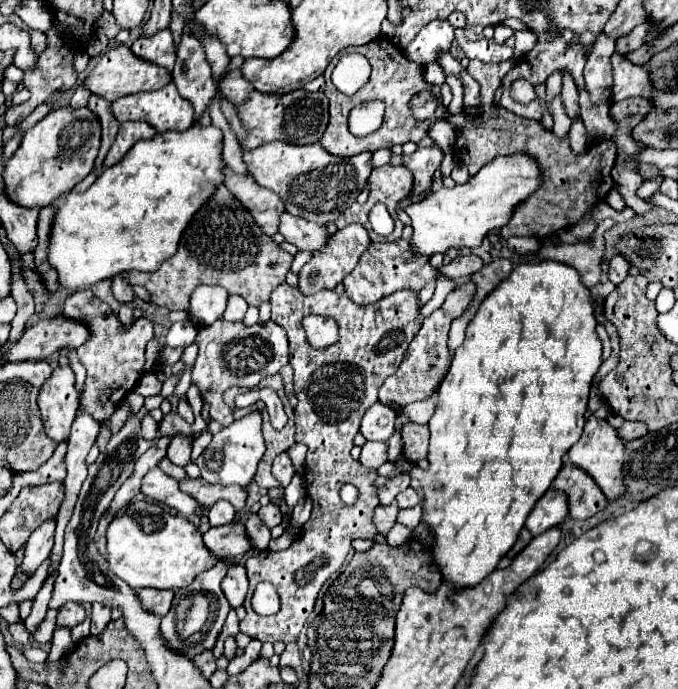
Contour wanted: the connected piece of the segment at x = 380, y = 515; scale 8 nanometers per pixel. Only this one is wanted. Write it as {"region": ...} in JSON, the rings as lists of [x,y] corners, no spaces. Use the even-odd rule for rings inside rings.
{"region":[[[396,503],[378,505],[374,509],[374,525],[376,525],[376,529],[378,529],[380,535],[386,535],[390,531],[390,527],[396,523],[396,515],[398,515]]]}

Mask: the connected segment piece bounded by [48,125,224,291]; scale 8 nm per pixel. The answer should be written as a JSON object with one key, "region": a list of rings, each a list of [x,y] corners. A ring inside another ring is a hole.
{"region":[[[194,125],[182,133],[166,131],[138,141],[120,163],[104,169],[86,191],[70,191],[60,201],[48,243],[48,263],[56,269],[58,283],[68,291],[78,291],[124,271],[158,269],[166,257],[174,255],[180,233],[198,211],[198,205],[222,183],[222,165],[222,133],[216,127]]]}

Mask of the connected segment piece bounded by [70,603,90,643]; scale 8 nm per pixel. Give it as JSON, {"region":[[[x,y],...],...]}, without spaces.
{"region":[[[80,603],[80,605],[82,605],[84,611],[86,611],[86,619],[84,619],[78,627],[74,627],[74,629],[70,631],[74,643],[80,643],[82,639],[86,639],[86,637],[90,635],[90,603]]]}

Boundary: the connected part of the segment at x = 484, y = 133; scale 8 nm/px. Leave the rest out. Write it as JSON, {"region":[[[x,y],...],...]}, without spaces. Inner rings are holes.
{"region":[[[478,59],[470,61],[468,69],[470,75],[482,85],[482,103],[484,103],[484,117],[478,121],[478,125],[470,125],[464,113],[450,115],[444,105],[438,105],[434,119],[444,117],[456,125],[456,145],[454,153],[460,163],[464,163],[470,171],[470,177],[474,177],[486,163],[496,159],[498,155],[512,155],[512,153],[526,153],[528,157],[536,159],[540,167],[542,185],[538,191],[534,191],[528,199],[516,205],[512,219],[502,227],[500,235],[502,239],[508,239],[510,235],[526,235],[526,237],[546,237],[550,233],[556,233],[558,229],[570,227],[582,219],[582,215],[604,195],[612,189],[610,169],[614,167],[616,159],[616,145],[614,141],[600,141],[592,145],[588,151],[574,155],[570,149],[568,139],[560,141],[552,135],[552,131],[544,131],[540,121],[526,121],[506,109],[494,111],[492,99],[494,93],[502,81],[502,77],[514,67],[514,61],[504,63],[482,63]]]}

